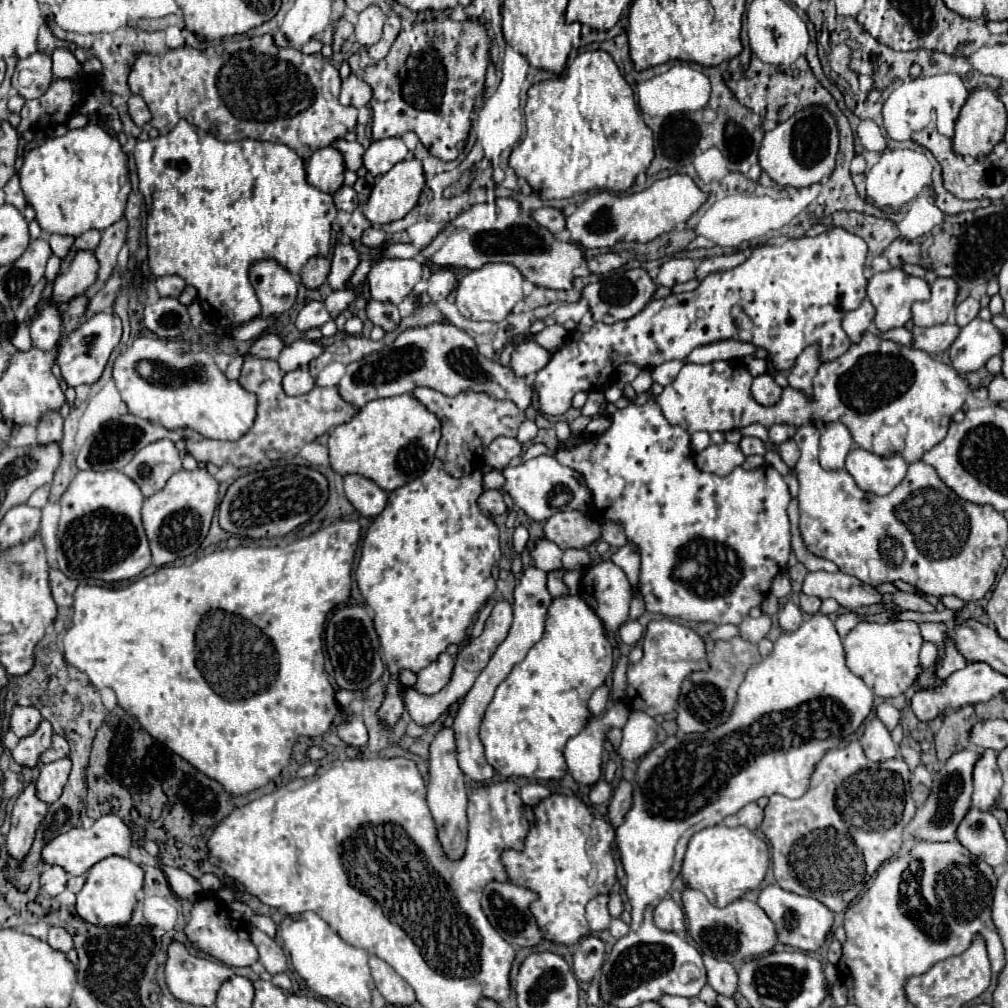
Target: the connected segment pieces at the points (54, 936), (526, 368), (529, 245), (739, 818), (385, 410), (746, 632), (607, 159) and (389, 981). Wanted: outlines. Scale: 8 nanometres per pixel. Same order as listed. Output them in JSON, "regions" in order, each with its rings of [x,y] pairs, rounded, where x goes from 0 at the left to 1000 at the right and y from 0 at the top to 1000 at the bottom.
{"regions":[[[[50,921],[48,937],[50,937],[54,942],[60,942],[60,944],[63,944],[63,946],[71,942],[71,931],[69,931],[69,927],[67,927],[63,921]]],[[[520,339],[510,345],[506,365],[510,367],[512,373],[526,373],[526,371],[532,371],[536,365],[540,365],[546,353],[548,351],[538,343],[530,339]]],[[[508,196],[472,202],[454,212],[438,226],[429,242],[419,248],[419,254],[435,264],[466,268],[478,266],[486,260],[504,260],[512,264],[524,280],[546,288],[567,288],[567,280],[571,276],[569,266],[579,262],[579,250],[575,244],[569,240],[558,240],[550,236],[546,228],[532,224],[532,218],[526,212],[518,212],[516,200]]],[[[746,796],[746,798],[738,800],[736,804],[732,804],[730,808],[718,812],[718,817],[724,819],[724,821],[740,819],[740,821],[744,821],[744,823],[750,823],[750,821],[756,817],[756,813],[758,813],[758,804],[756,804],[750,796]]],[[[409,391],[369,397],[353,413],[327,429],[327,462],[335,470],[359,470],[379,486],[391,486],[413,476],[431,456],[437,437],[437,417]]],[[[756,609],[752,613],[742,611],[742,613],[738,613],[738,617],[734,617],[732,623],[734,623],[734,633],[738,633],[746,639],[752,639],[762,629],[762,625],[766,623],[766,613],[760,609]]],[[[583,50],[569,58],[569,62],[548,79],[538,79],[524,89],[522,99],[522,137],[506,153],[510,171],[524,179],[528,188],[538,198],[565,196],[573,190],[601,187],[609,190],[623,188],[631,175],[639,171],[649,157],[647,129],[633,113],[629,91],[615,73],[607,56],[599,50]]],[[[367,948],[367,960],[369,960],[369,970],[373,974],[373,982],[383,990],[385,996],[393,998],[409,998],[413,994],[409,978],[397,970],[389,958],[385,958],[381,952]]]]}

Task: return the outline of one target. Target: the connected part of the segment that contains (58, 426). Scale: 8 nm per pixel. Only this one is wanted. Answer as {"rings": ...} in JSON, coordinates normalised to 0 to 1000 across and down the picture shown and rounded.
{"rings":[[[50,407],[40,415],[38,419],[38,438],[48,440],[48,438],[60,438],[62,437],[62,413],[56,407]]]}

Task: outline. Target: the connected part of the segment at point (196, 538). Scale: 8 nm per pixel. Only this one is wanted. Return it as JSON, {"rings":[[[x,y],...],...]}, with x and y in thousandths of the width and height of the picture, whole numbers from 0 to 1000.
{"rings":[[[194,464],[190,468],[175,468],[167,480],[153,492],[143,496],[141,516],[149,536],[151,560],[163,562],[177,554],[188,552],[204,534],[208,526],[210,510],[216,502],[216,478],[204,464]]]}

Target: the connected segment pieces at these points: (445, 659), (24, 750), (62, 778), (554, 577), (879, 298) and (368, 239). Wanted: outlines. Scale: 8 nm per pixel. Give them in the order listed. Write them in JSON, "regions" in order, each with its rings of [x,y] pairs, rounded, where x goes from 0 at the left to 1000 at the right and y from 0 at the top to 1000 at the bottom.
{"regions":[[[[438,647],[429,659],[425,659],[421,665],[415,667],[411,683],[417,688],[435,688],[446,677],[448,665],[450,665],[450,653],[444,647]]],[[[42,714],[30,730],[20,732],[18,740],[12,744],[14,754],[22,760],[34,760],[38,756],[38,750],[52,738],[52,728],[52,718],[48,714]]],[[[60,752],[56,756],[50,756],[50,758],[44,758],[40,762],[40,768],[38,768],[38,774],[36,774],[36,780],[38,780],[38,792],[46,798],[52,798],[60,792],[62,788],[62,782],[67,774],[67,768],[69,768],[69,752]]],[[[562,563],[544,567],[544,587],[548,589],[548,593],[563,591],[563,581],[560,579],[560,569],[562,569],[562,567],[563,567]]],[[[885,266],[881,270],[871,270],[861,278],[861,298],[865,300],[865,304],[869,306],[869,313],[867,313],[867,321],[873,329],[881,329],[885,325],[897,323],[903,315],[905,315],[905,308],[903,304],[909,298],[921,298],[923,296],[923,284],[917,276],[909,276],[899,272],[895,266]]],[[[367,224],[365,228],[359,230],[359,242],[365,246],[377,246],[381,238],[383,238],[383,232],[373,224]]]]}

